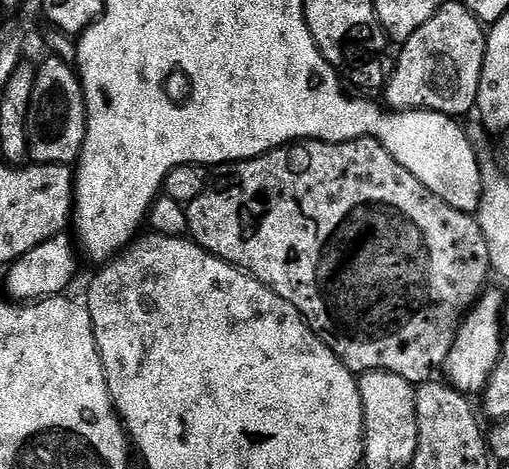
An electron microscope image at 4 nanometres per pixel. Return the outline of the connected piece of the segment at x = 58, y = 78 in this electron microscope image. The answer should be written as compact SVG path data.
M57 56L47 57L47 62L37 67L32 104L28 104L26 131L30 137L29 157L35 163L77 163L84 136L86 135L86 101L82 95L82 84L75 67Z

